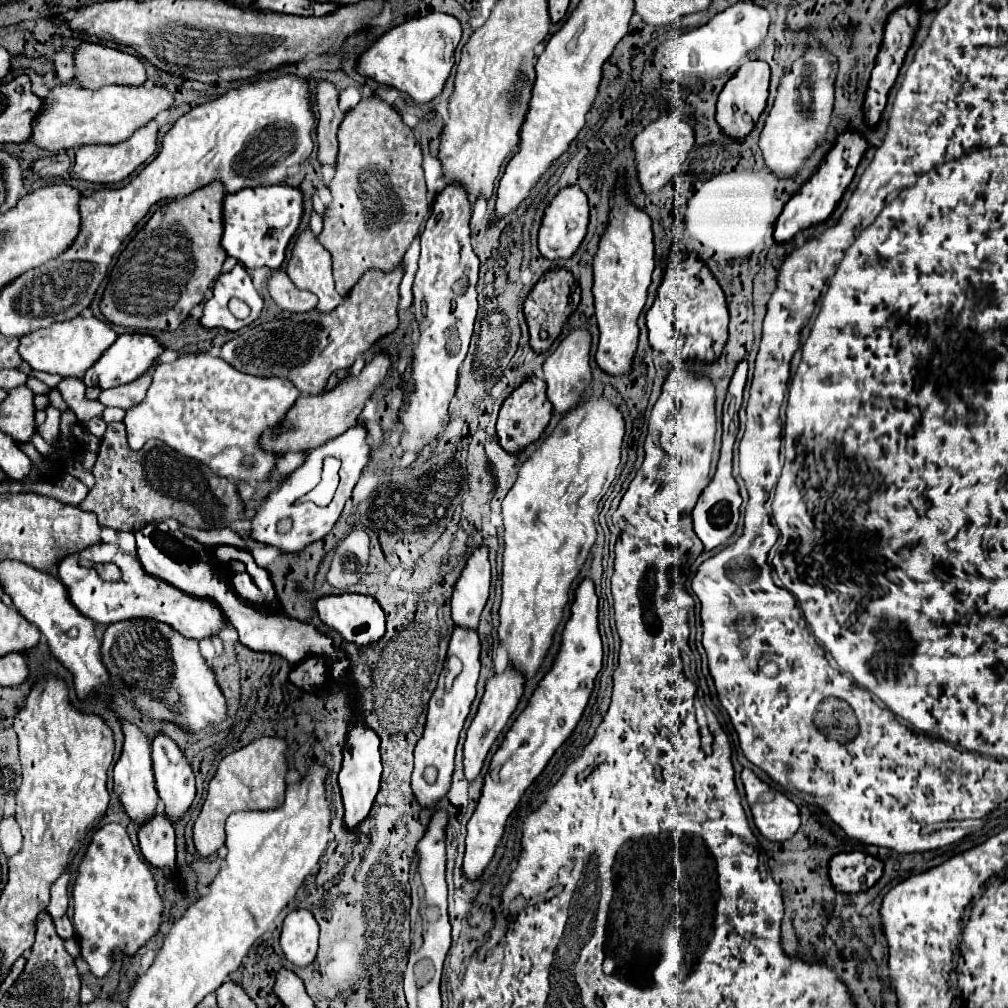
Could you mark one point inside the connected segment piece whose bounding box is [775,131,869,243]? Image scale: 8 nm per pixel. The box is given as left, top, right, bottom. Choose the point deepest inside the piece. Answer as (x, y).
(818, 197)

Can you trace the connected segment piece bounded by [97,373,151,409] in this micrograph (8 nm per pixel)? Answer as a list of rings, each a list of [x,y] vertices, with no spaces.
[[[145,373],[145,375],[141,375],[141,379],[135,379],[129,385],[121,385],[121,387],[115,387],[115,389],[101,391],[97,401],[103,403],[105,407],[131,409],[135,403],[139,403],[145,397],[149,385],[151,385],[151,375]]]

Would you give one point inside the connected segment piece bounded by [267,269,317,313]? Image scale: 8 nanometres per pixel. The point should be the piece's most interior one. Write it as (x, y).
(283, 292)

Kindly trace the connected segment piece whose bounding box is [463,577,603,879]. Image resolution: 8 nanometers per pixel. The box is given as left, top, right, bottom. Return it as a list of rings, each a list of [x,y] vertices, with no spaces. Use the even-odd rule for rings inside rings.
[[[587,577],[575,589],[575,601],[571,605],[571,617],[565,623],[561,647],[555,655],[553,667],[543,675],[533,691],[527,707],[513,721],[505,733],[499,749],[493,753],[489,771],[483,779],[483,791],[479,803],[467,823],[467,851],[463,871],[467,879],[477,879],[495,855],[497,843],[501,841],[505,823],[517,807],[523,791],[537,779],[545,769],[553,753],[565,743],[581,719],[593,691],[593,681],[603,667],[603,645],[597,627],[597,595],[595,585]]]

